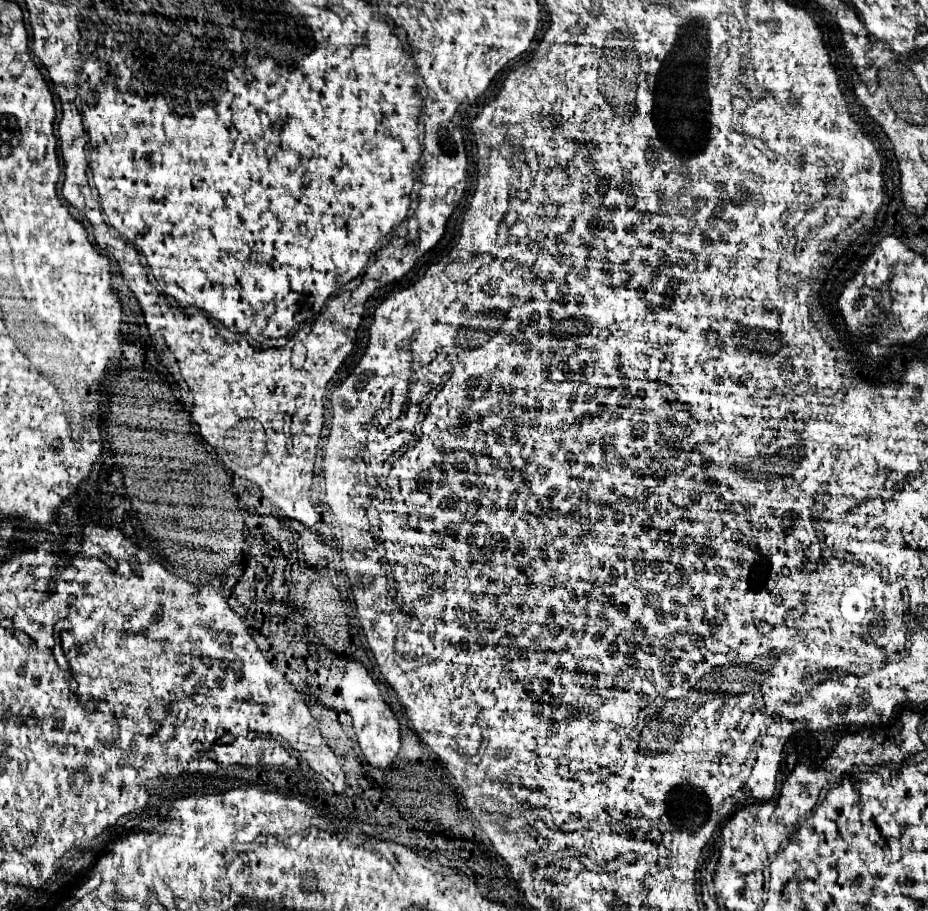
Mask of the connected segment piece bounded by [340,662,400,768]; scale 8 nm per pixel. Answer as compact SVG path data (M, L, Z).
M348 662L344 670L344 678L340 684L340 694L346 702L346 708L352 716L356 738L360 744L360 750L364 758L374 766L374 768L388 768L392 760L396 758L400 750L400 724L390 710L390 706L382 700L378 686L374 684L372 676L360 662Z

